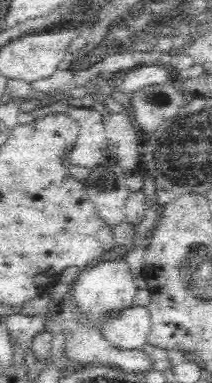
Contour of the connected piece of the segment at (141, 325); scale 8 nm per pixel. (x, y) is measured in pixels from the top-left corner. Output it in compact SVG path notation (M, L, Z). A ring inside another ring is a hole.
M134 306L109 319L101 334L106 344L116 351L135 351L143 349L150 331L151 322L147 306Z

